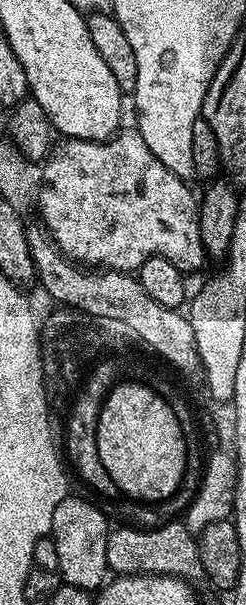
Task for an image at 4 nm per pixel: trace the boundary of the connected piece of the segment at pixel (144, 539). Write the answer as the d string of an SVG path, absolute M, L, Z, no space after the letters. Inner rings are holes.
M181 520L169 522L166 526L157 526L154 530L132 530L129 526L123 527L122 530L114 529L107 540L107 564L110 571L117 576L127 574L170 574L173 578L184 578L186 580L202 577L197 539L195 534Z

